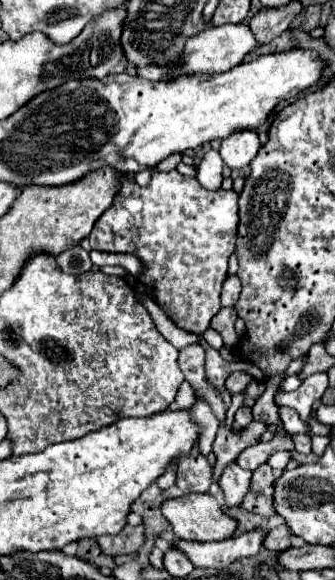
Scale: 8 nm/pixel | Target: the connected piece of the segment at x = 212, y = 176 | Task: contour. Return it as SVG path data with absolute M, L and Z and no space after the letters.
M210 149L204 155L202 163L198 165L198 177L196 177L204 189L210 189L210 191L220 189L220 185L222 185L222 165L224 163L222 163L222 157L218 155L218 151Z

